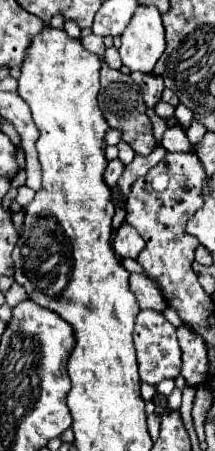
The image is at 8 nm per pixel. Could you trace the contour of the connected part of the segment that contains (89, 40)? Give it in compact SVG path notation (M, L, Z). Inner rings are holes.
M89 35L89 37L85 37L83 39L83 47L87 49L87 51L91 51L91 53L95 53L95 55L99 55L99 57L103 57L103 51L105 51L105 45L103 45L103 37L97 37L97 35Z

